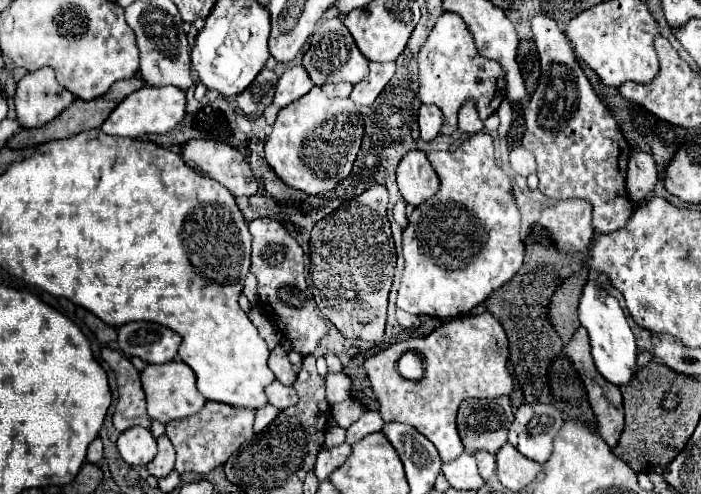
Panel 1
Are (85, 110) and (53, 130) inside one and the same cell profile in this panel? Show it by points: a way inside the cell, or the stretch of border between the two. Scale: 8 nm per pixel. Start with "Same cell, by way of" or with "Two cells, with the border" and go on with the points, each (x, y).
Same cell, by way of (67, 116)

